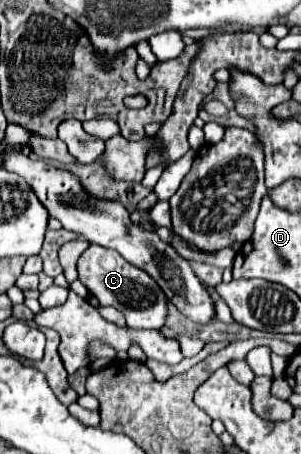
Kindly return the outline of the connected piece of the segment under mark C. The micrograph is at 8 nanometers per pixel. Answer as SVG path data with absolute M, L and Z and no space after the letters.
M91 244L77 262L79 280L85 284L91 296L99 300L101 306L113 306L125 314L127 326L131 328L161 328L167 314L167 298L159 290L157 282L143 270L131 266L123 256L105 246Z

